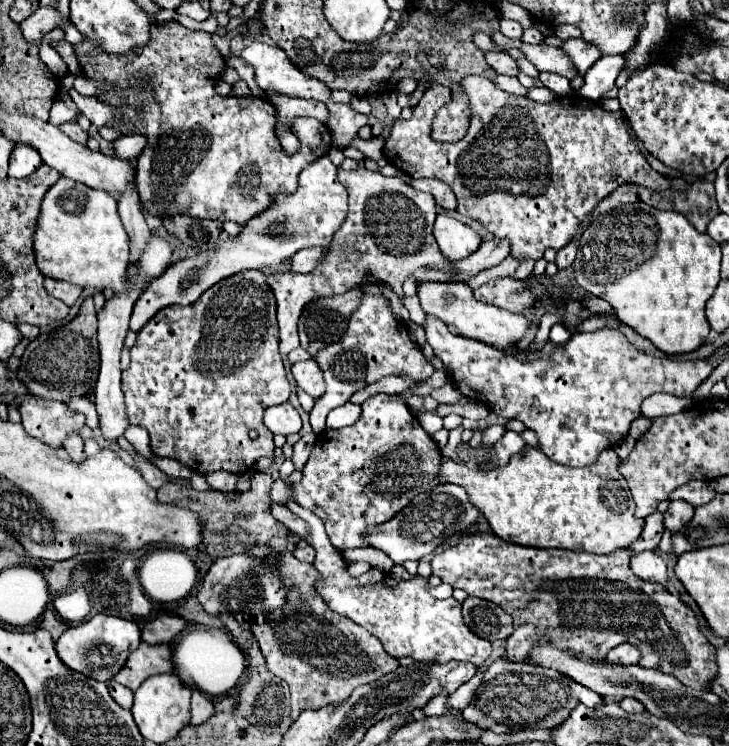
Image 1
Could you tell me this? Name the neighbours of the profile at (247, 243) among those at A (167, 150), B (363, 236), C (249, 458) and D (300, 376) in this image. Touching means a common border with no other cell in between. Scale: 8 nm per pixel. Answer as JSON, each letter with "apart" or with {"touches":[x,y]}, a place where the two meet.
{"A":{"touches":[286,194]},"B":{"touches":[347,206]},"C":{"touches":[193,301]},"D":"apart"}

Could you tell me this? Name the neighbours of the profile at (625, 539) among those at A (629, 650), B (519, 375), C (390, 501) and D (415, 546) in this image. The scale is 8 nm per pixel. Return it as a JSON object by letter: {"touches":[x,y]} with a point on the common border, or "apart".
{"A":"apart","B":{"touches":[571,465]},"C":{"touches":[438,469]},"D":{"touches":[467,495]}}

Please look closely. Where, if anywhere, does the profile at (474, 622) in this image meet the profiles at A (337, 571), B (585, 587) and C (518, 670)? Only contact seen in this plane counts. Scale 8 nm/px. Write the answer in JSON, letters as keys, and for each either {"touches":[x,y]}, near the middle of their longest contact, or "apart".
{"A":{"touches":[470,628]},"B":{"touches":[501,608]},"C":"apart"}

